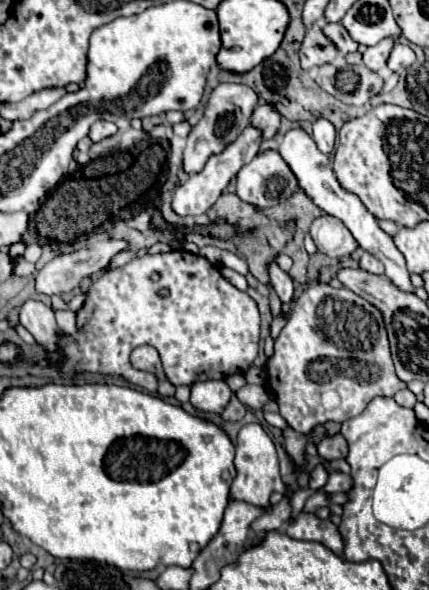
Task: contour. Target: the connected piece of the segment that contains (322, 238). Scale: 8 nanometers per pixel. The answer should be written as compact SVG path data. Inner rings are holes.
M331 215L317 217L311 223L311 237L317 249L329 257L349 257L357 249L357 243L343 221Z

